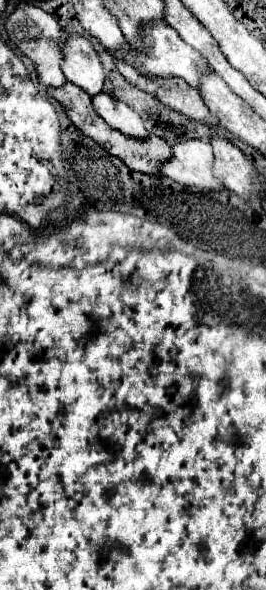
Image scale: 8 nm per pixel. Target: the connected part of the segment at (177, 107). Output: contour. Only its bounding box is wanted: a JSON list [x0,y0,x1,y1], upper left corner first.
[115,61,217,123]

